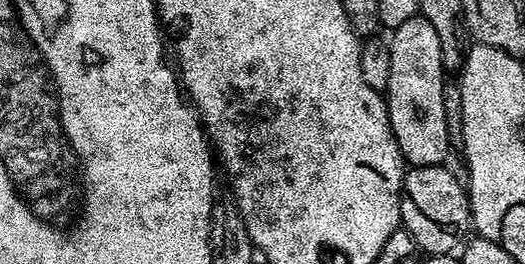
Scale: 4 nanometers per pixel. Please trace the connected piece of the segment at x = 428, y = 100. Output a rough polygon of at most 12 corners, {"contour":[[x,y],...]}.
{"contour":[[391,31],[389,119],[410,167],[451,153],[439,36]]}

